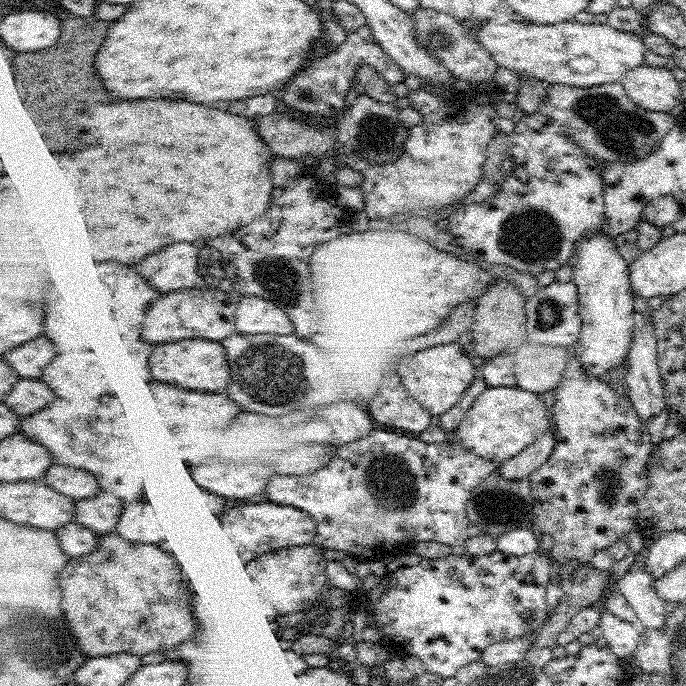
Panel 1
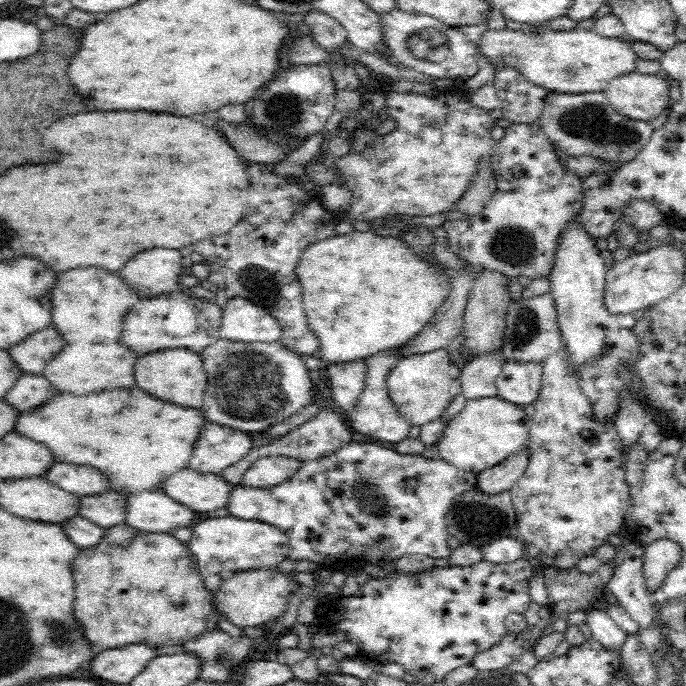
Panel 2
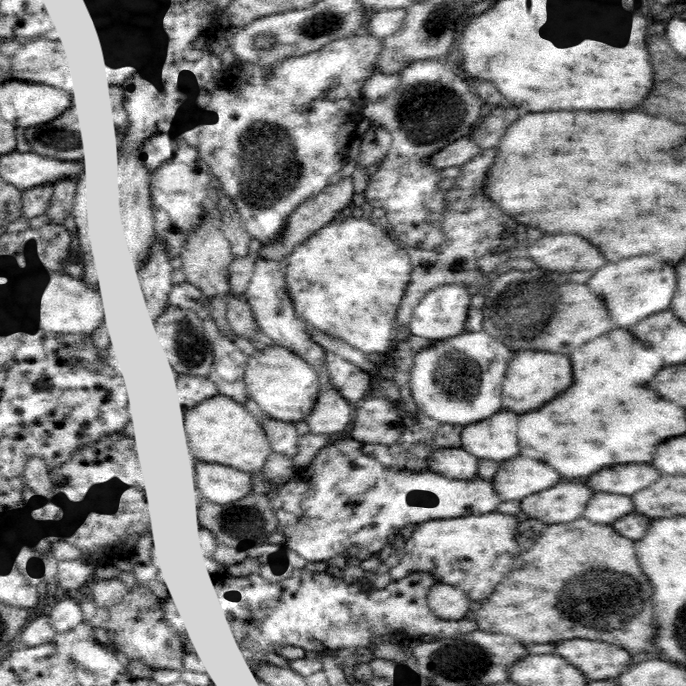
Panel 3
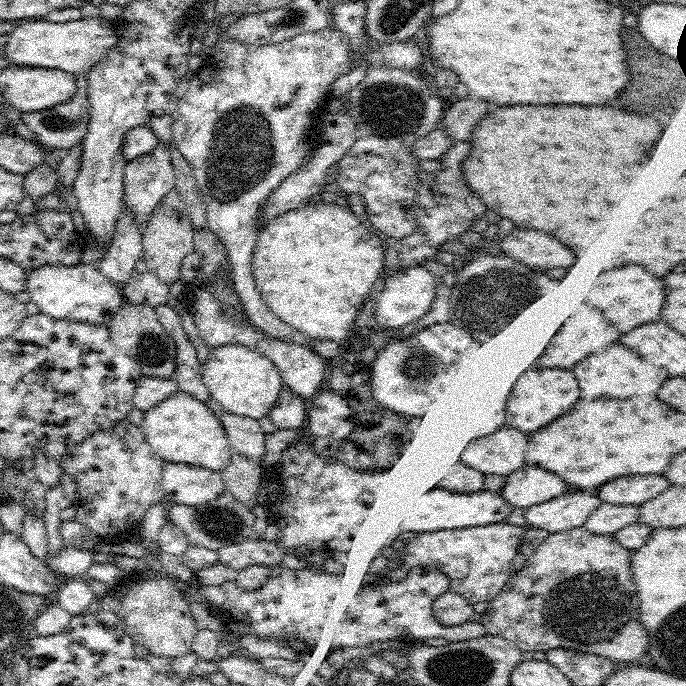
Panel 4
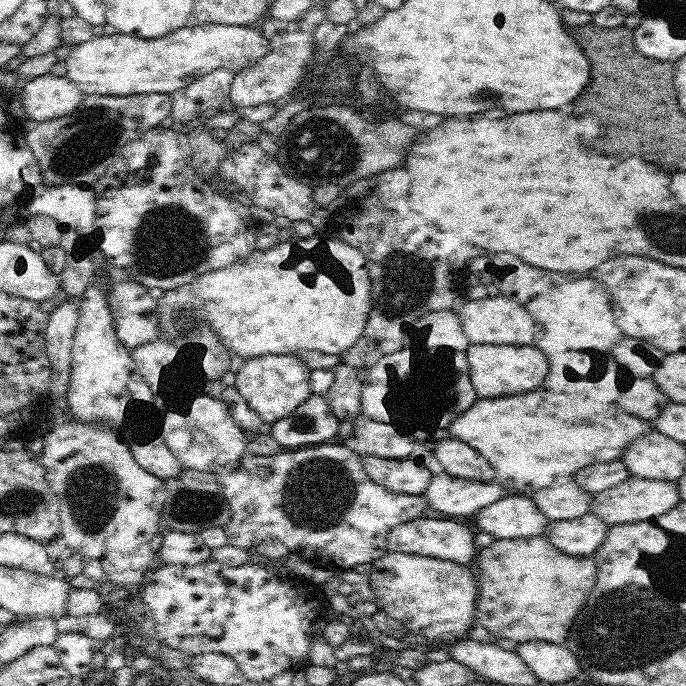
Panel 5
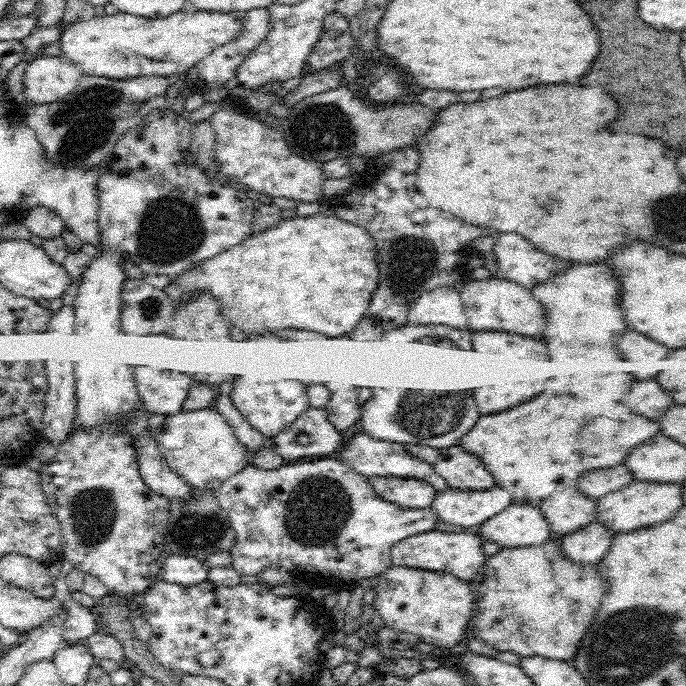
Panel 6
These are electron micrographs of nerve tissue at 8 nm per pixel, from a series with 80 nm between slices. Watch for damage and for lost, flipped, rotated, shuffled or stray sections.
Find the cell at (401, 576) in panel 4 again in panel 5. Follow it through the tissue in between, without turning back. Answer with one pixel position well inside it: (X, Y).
(433, 538)

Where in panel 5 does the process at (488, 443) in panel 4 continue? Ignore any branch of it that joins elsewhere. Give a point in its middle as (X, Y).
(459, 460)

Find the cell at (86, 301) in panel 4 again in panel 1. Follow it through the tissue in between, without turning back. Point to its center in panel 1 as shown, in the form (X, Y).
(676, 263)

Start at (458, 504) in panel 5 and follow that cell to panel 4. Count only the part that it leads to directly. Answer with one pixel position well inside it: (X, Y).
(528, 487)

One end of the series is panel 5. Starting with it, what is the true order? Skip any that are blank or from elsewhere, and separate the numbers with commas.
5, 6, 1, 2, 3, 4

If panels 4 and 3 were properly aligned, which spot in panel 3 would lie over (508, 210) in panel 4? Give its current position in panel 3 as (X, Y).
(542, 214)

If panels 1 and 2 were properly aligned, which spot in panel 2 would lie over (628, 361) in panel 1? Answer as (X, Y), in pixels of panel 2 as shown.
(608, 371)

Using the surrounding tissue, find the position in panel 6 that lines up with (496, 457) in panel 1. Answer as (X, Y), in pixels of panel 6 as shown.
(206, 483)

